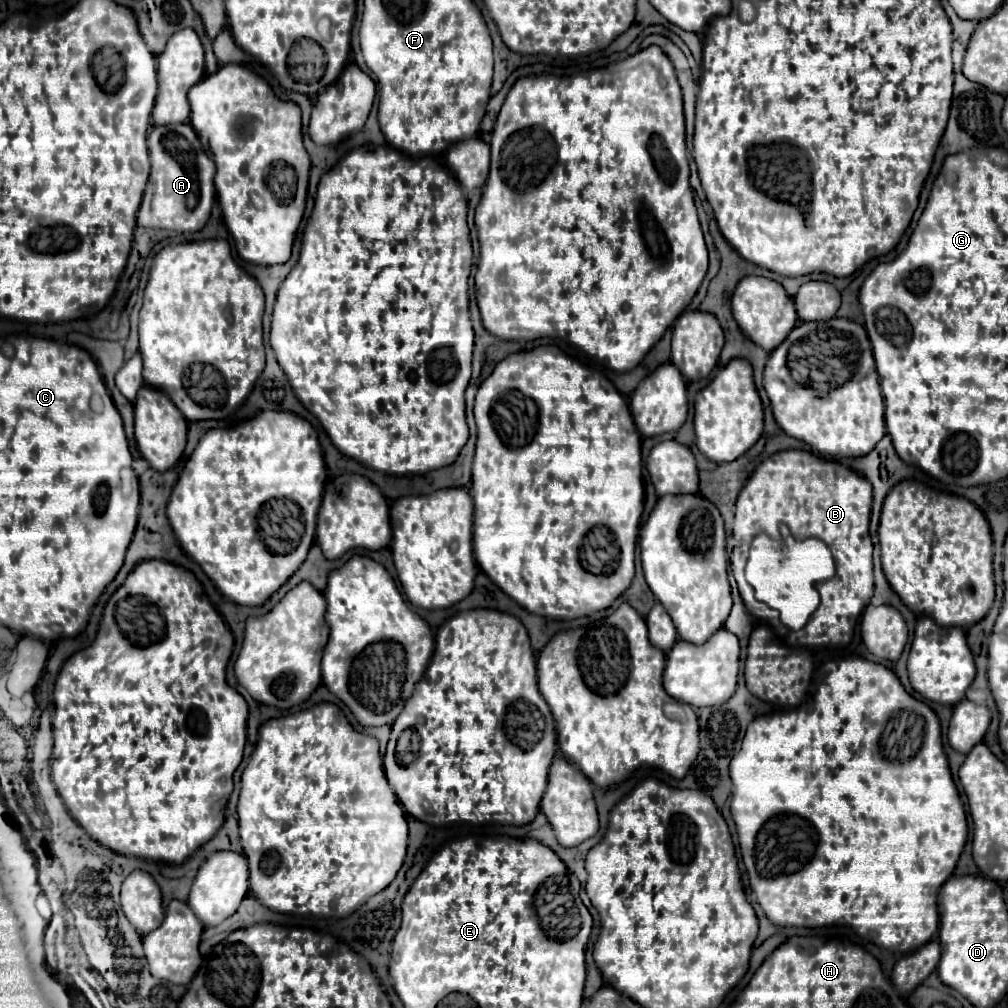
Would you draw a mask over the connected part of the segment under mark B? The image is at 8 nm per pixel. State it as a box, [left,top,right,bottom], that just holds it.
[731,450,881,646]

